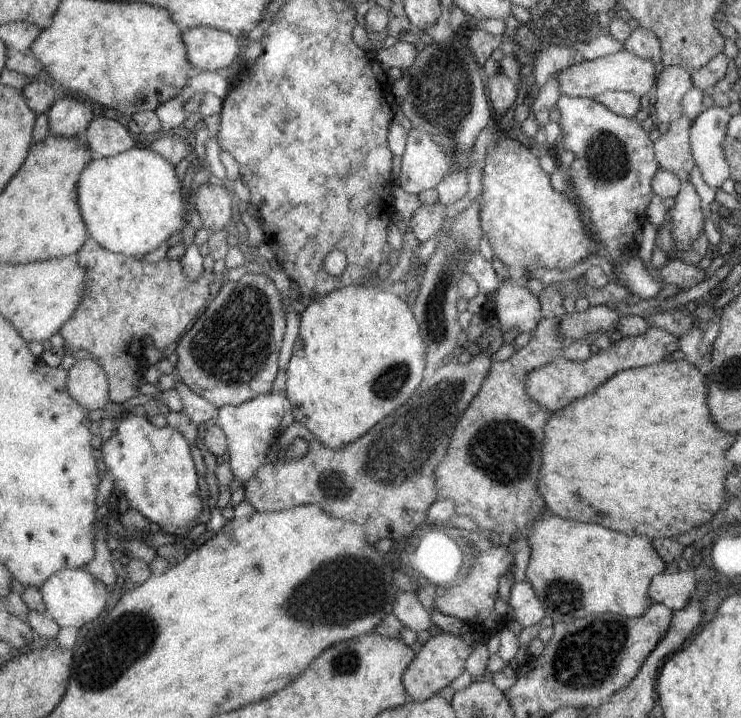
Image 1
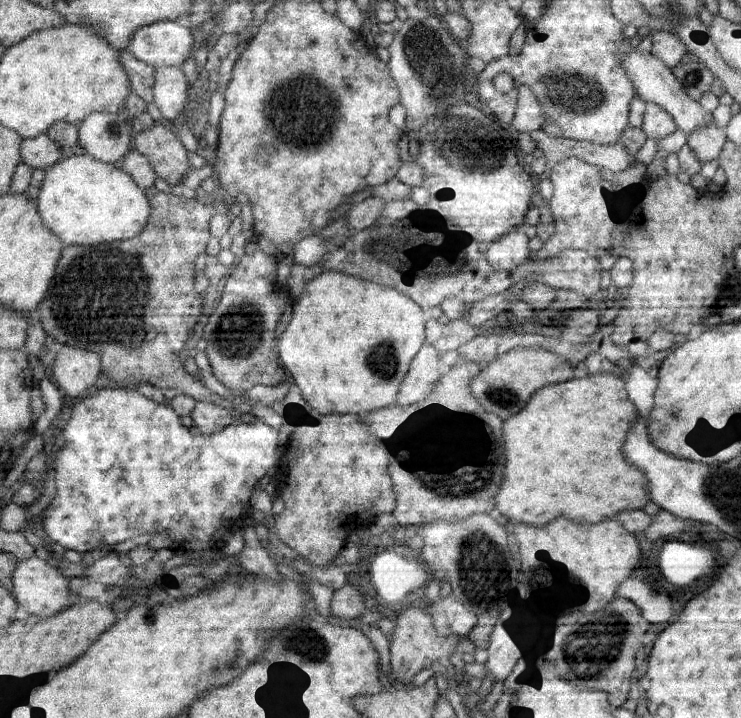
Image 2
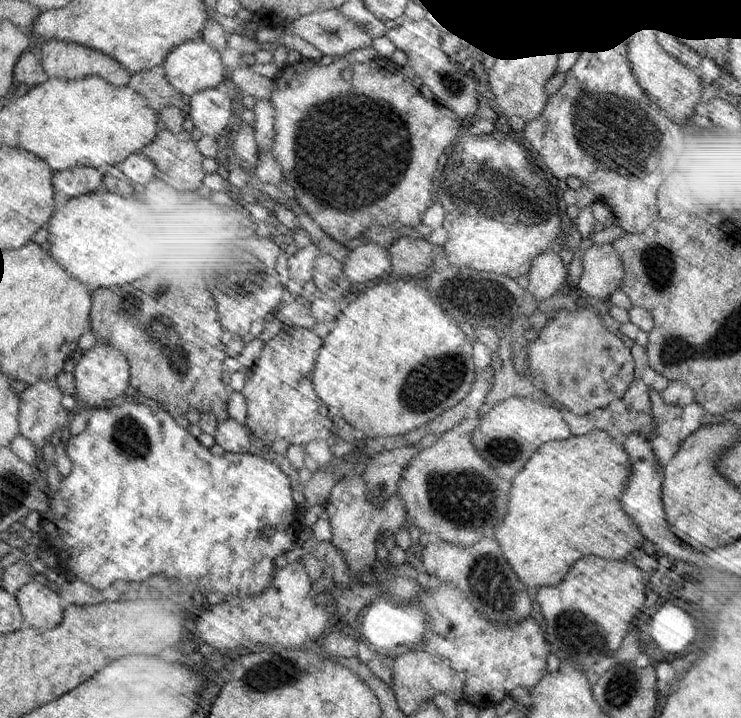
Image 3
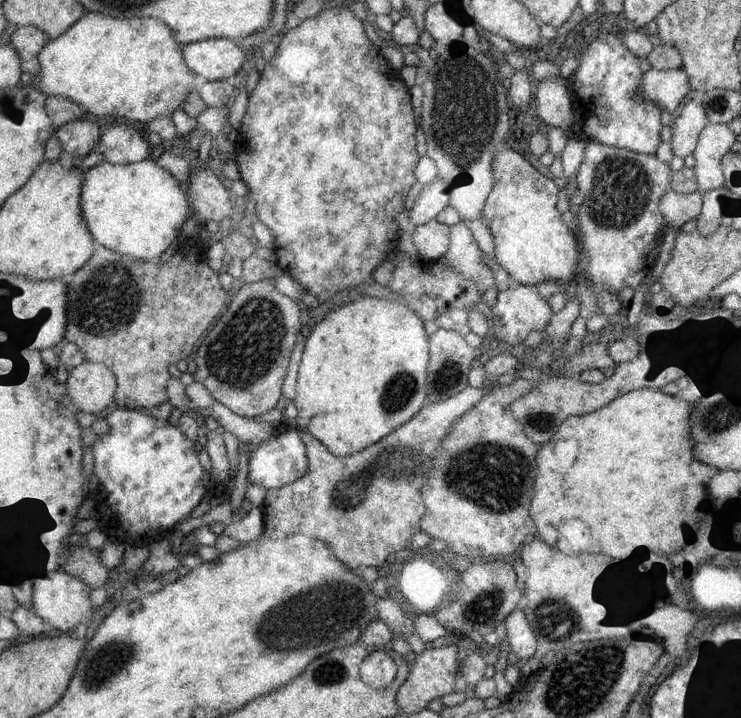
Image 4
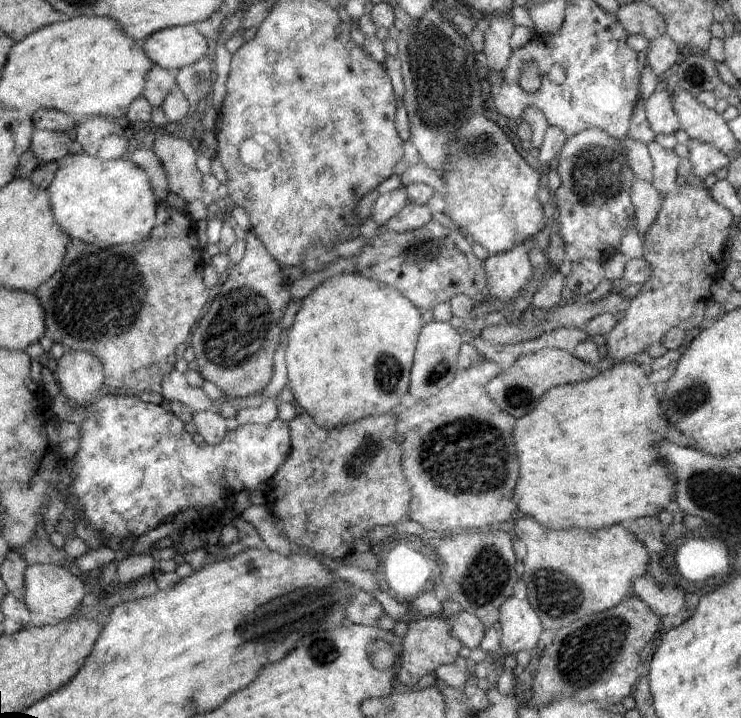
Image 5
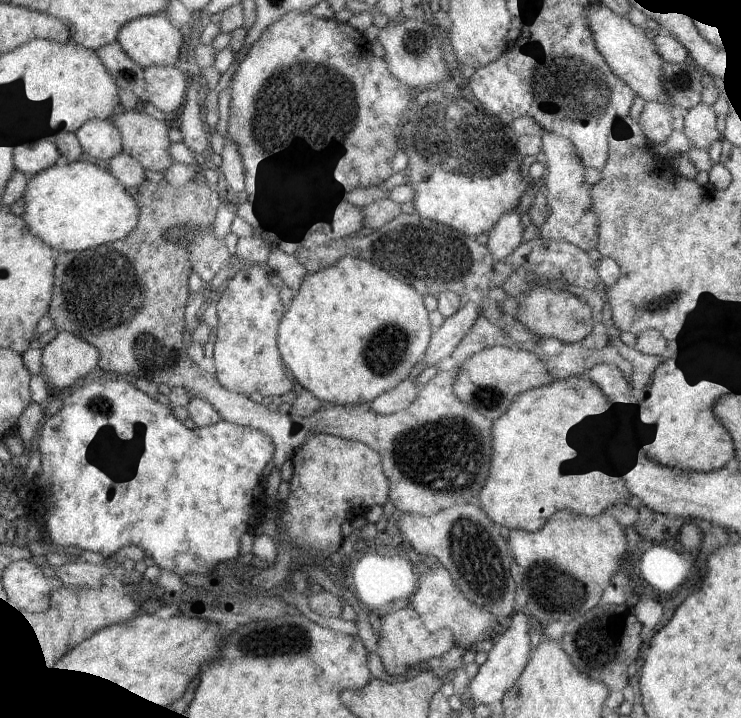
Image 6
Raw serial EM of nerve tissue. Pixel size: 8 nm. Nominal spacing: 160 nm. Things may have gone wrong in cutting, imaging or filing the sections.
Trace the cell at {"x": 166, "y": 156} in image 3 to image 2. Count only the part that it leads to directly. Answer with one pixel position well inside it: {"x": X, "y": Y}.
{"x": 171, "y": 158}

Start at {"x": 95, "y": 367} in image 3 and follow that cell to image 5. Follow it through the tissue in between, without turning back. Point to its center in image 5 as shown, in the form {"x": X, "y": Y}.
{"x": 82, "y": 376}

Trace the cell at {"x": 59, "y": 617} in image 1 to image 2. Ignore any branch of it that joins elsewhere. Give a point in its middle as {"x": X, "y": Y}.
{"x": 40, "y": 588}

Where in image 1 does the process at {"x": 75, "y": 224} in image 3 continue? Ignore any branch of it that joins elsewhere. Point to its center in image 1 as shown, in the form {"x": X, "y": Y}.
{"x": 133, "y": 202}

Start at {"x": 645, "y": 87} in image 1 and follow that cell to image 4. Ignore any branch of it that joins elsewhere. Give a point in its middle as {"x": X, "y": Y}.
{"x": 664, "y": 89}

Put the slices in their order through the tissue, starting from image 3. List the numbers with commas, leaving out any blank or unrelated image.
3, 6, 2, 5, 4, 1

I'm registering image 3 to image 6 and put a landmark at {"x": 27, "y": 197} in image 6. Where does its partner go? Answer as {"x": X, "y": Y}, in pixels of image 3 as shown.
{"x": 73, "y": 220}

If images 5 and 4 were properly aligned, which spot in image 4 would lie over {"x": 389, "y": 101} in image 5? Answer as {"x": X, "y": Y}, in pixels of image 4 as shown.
{"x": 409, "y": 120}

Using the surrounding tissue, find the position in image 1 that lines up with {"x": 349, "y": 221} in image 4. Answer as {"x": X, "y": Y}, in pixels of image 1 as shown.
{"x": 334, "y": 205}

